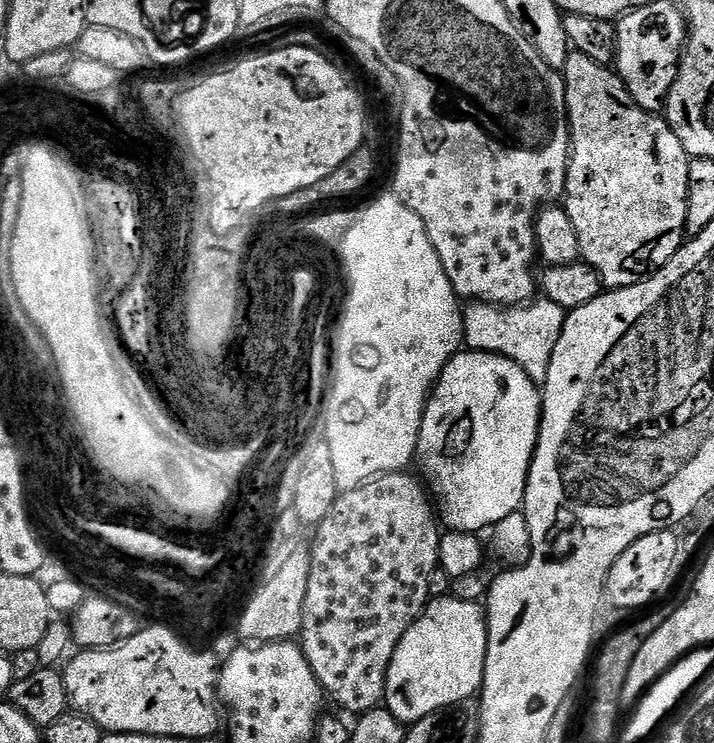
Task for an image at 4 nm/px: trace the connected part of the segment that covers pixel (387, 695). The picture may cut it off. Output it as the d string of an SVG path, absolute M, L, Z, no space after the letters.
M449 594L441 599L433 599L424 613L409 626L406 634L394 650L394 656L386 674L383 707L387 708L398 722L405 726L417 724L435 712L443 712L446 708L471 701L479 693L484 683L484 667L486 666L486 650L488 649L488 622L483 607L471 604L468 600L455 600Z

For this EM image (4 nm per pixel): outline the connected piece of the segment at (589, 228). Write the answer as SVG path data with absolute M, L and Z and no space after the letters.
M572 50L568 53L562 75L566 90L566 106L568 107L568 129L570 130L568 173L566 174L562 206L566 210L566 214L570 214L570 222L574 222L574 234L578 236L578 246L580 247L580 260L589 264L600 275L600 283L605 289L634 286L644 277L650 276L662 266L666 266L666 262L670 262L670 258L674 258L676 251L686 243L684 227L686 226L686 206L688 205L689 154L682 146L682 142L678 142L678 134L674 134L667 119L663 115L642 110L642 106L638 106L638 102L634 102L634 98L628 93L626 86L611 67L594 62L590 58L586 58L586 54Z

